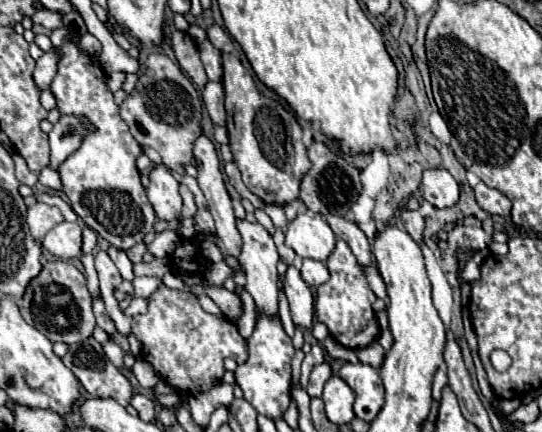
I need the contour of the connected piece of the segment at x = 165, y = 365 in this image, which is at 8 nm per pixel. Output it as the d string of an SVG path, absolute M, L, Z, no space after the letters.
M159 284L147 302L147 312L133 316L133 336L143 346L143 358L177 392L195 396L217 386L225 374L225 358L233 358L237 364L247 362L247 342L237 326L225 316L205 312L197 296Z

